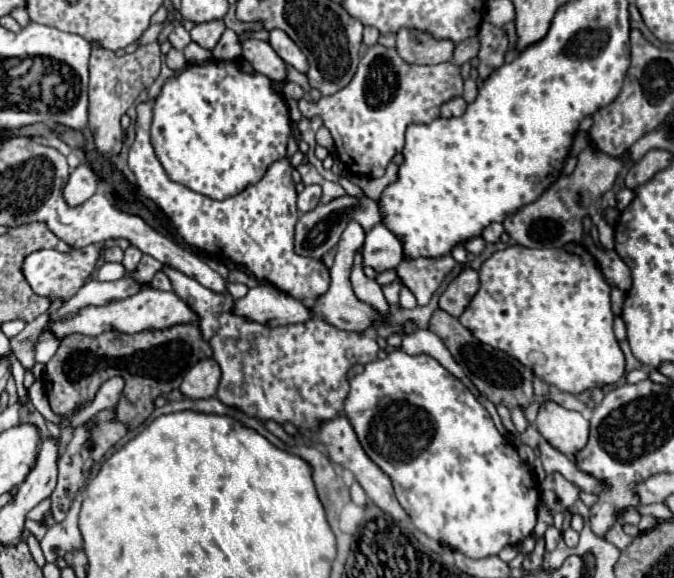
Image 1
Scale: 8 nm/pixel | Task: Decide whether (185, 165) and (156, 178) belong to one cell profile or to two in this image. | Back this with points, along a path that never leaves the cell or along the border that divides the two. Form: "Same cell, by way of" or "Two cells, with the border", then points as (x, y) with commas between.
Two cells, with the border (151, 138), (156, 156), (165, 168), (168, 176), (172, 180), (186, 185), (190, 190), (210, 197)

